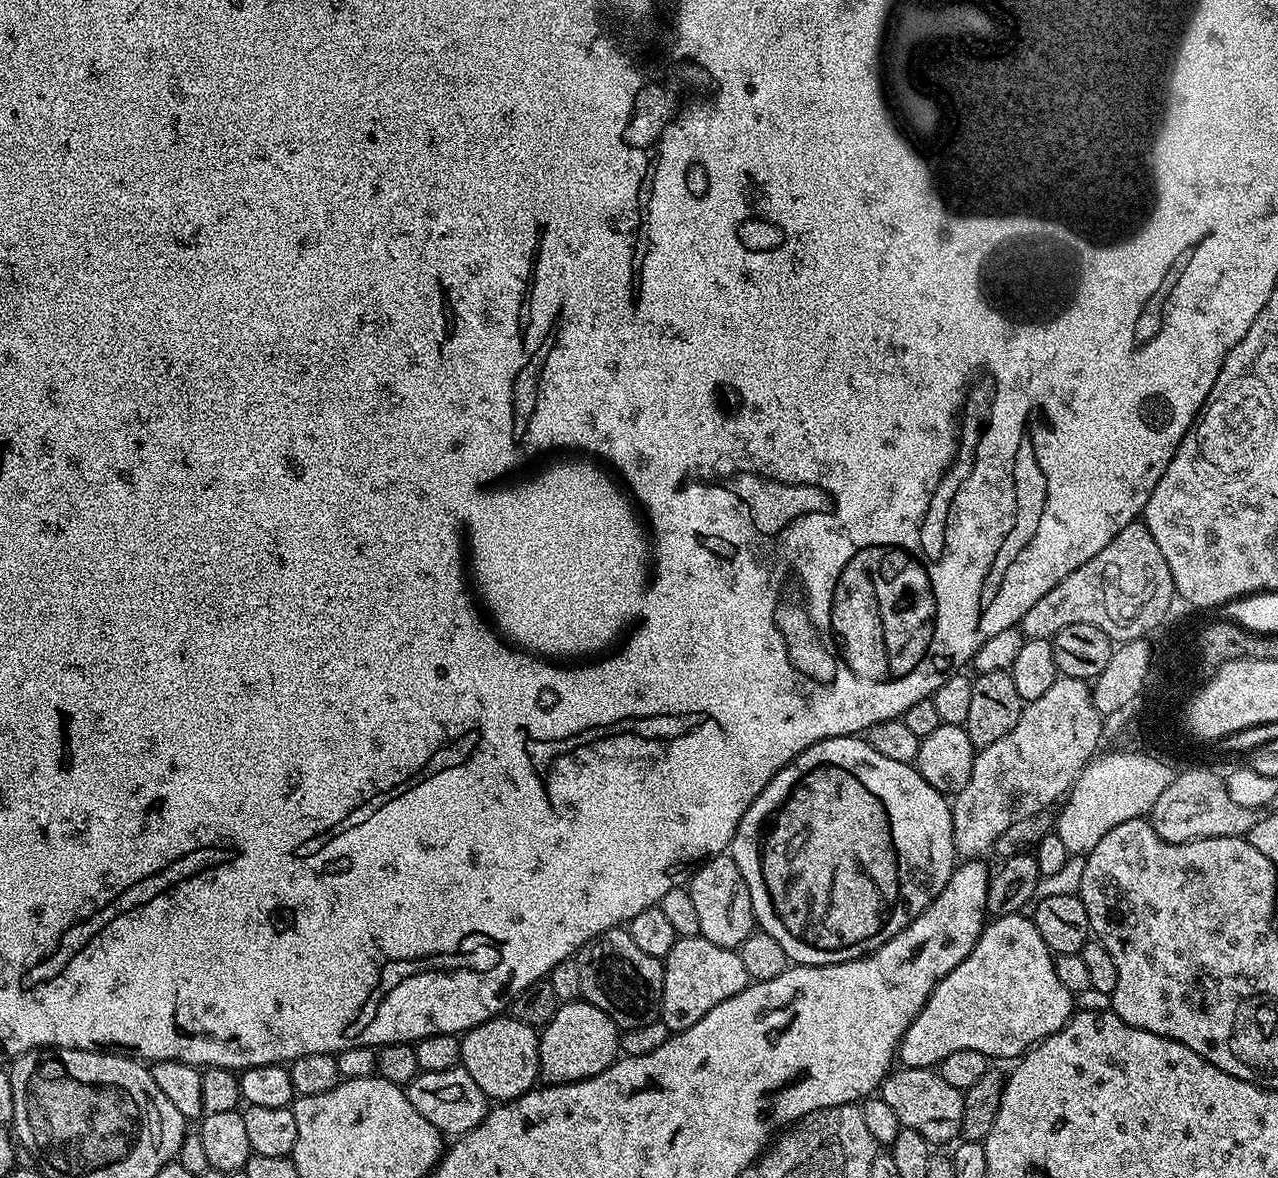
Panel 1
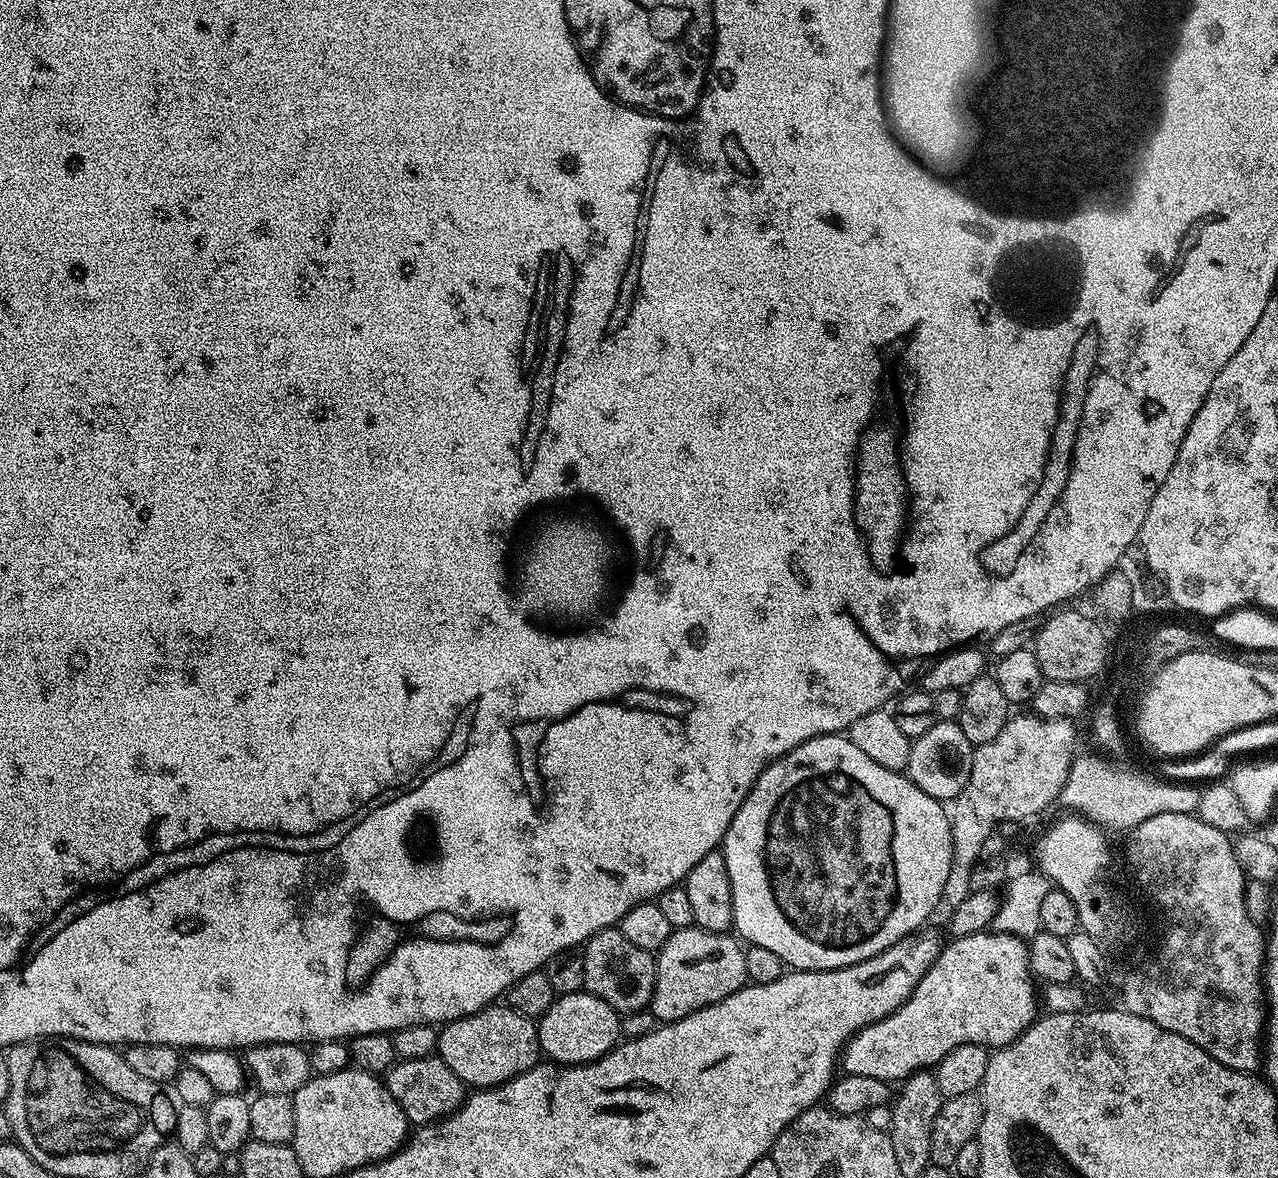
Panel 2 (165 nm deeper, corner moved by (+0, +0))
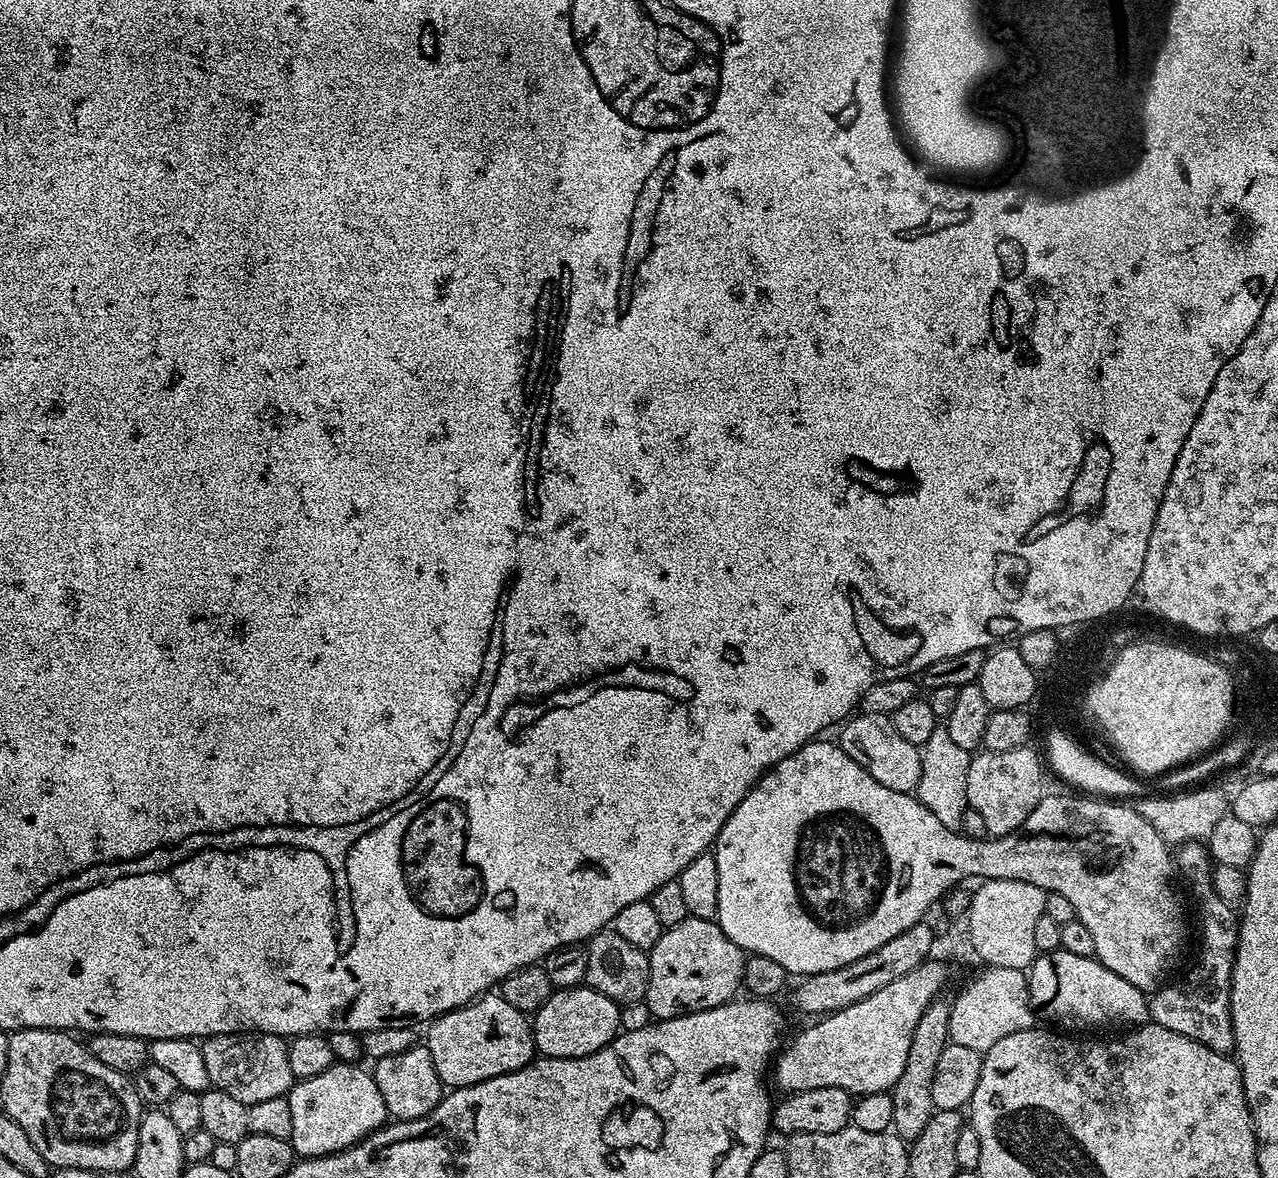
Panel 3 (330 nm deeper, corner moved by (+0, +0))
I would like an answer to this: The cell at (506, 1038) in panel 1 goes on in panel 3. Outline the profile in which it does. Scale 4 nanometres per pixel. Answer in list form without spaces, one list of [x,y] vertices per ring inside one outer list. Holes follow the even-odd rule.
[[[481,994],[469,1004],[442,1012],[427,1028],[426,1047],[430,1050],[434,1070],[441,1085],[449,1089],[465,1088],[479,1080],[525,1068],[532,1063],[536,1052],[529,1017],[514,1010],[514,1006],[498,994]]]

